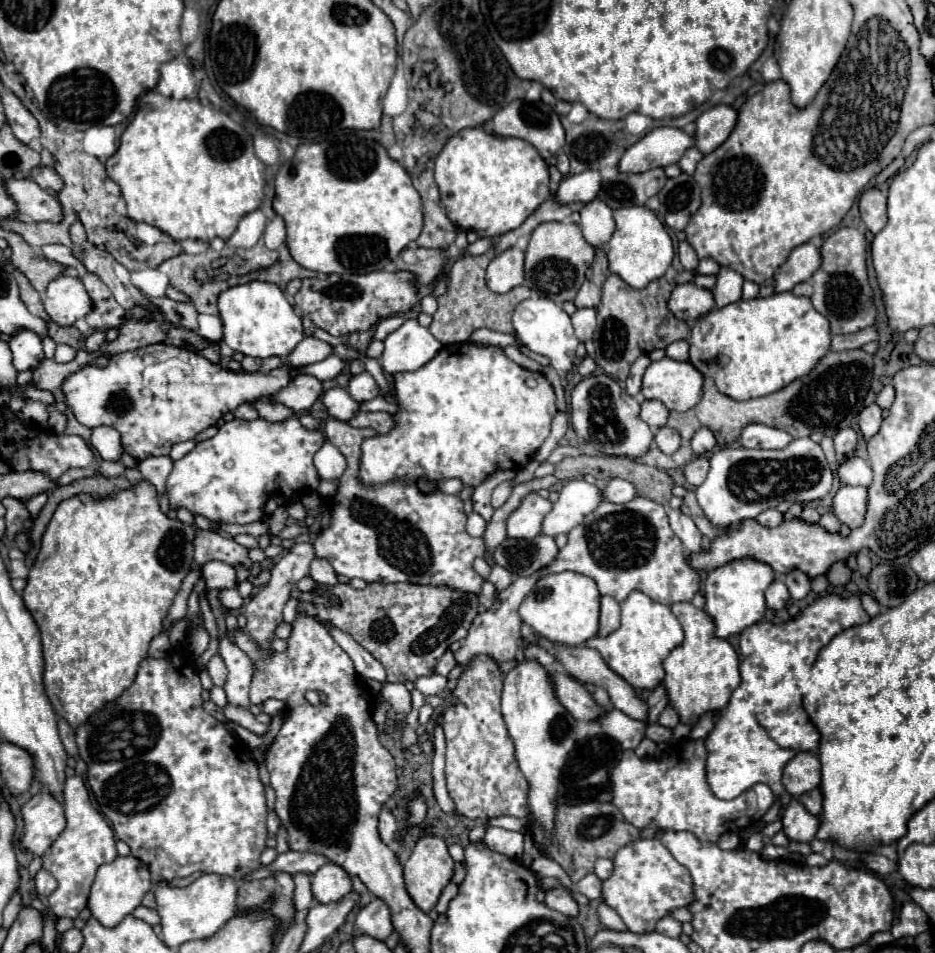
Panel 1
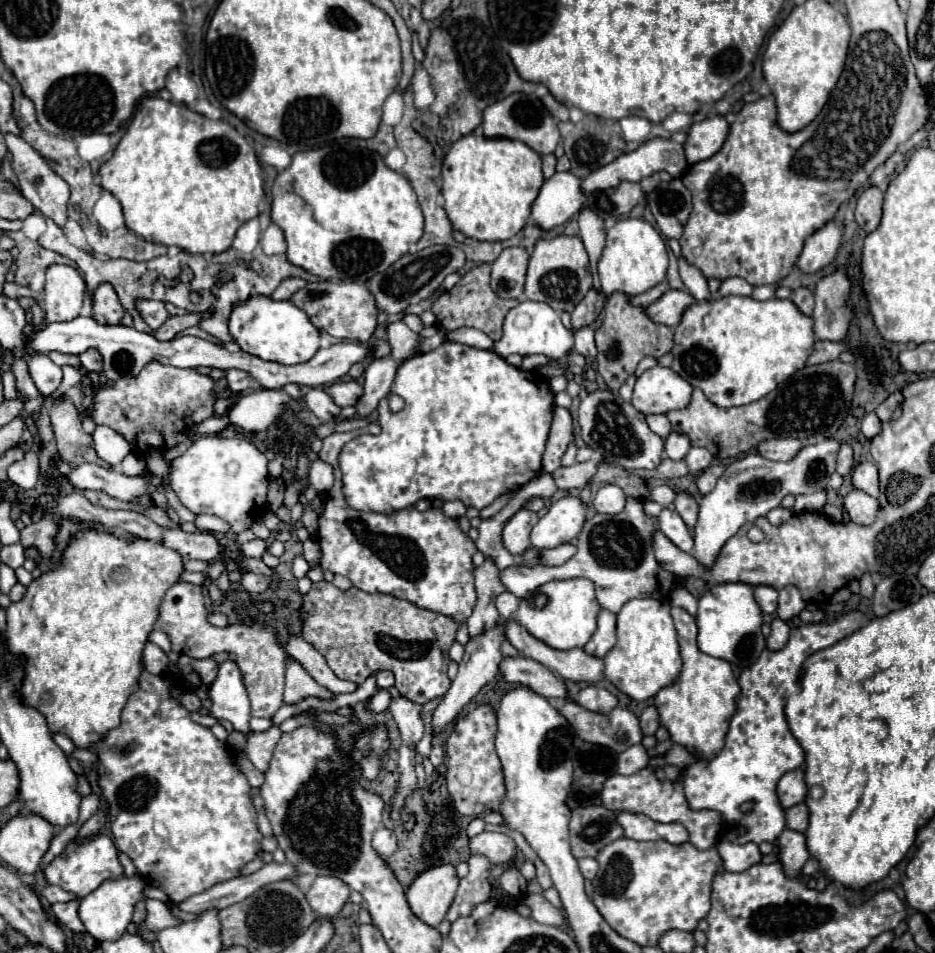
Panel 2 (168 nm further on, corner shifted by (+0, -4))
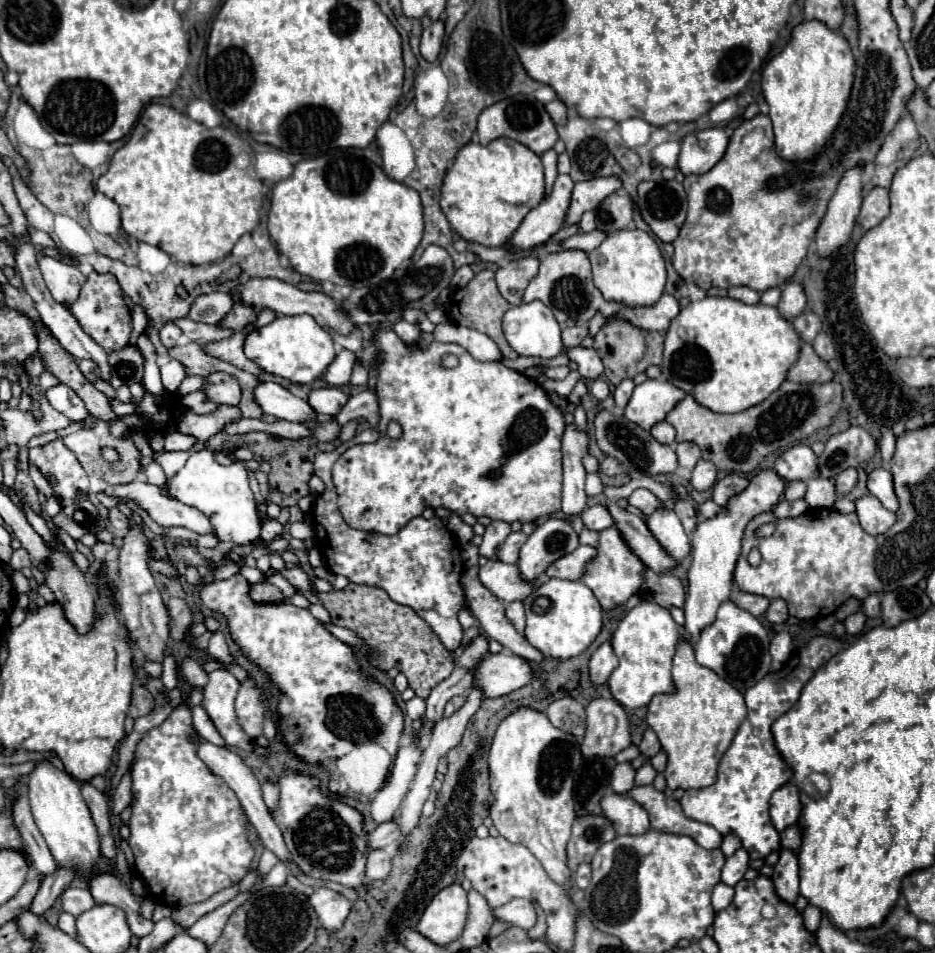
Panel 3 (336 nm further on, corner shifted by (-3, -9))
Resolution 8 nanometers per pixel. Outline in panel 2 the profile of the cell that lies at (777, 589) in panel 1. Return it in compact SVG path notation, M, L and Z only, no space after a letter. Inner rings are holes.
M768 585L754 587L754 599L764 613L776 613L778 607L778 591Z

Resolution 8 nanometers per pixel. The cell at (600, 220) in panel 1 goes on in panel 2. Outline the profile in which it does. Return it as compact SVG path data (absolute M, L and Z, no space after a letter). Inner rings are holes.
M582 209L580 211L580 217L578 217L578 225L580 225L580 237L582 237L582 243L590 255L590 265L592 265L592 275L594 275L594 281L598 279L598 273L596 273L596 263L602 255L602 249L604 249L604 241L606 241L606 223L604 219L600 219L594 211L590 209Z

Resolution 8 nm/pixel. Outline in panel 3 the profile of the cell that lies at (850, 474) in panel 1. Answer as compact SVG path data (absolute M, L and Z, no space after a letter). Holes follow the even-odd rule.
M877 468L867 476L867 490L873 494L887 510L897 510L897 496L893 492L893 476L885 468Z

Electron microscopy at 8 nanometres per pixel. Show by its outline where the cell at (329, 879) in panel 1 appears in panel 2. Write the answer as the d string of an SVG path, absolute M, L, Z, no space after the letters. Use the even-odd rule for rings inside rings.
M316 877L306 897L320 917L334 917L348 901L350 887L338 877Z

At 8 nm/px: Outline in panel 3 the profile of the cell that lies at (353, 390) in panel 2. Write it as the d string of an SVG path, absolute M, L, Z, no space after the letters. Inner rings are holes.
M315 388L309 394L309 404L319 414L331 414L337 416L341 408L347 404L349 396L339 388Z

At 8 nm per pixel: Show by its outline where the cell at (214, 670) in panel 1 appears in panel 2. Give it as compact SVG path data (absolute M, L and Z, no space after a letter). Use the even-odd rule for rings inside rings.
M188 659L188 667L196 671L206 685L210 685L218 673L218 663L214 659Z

